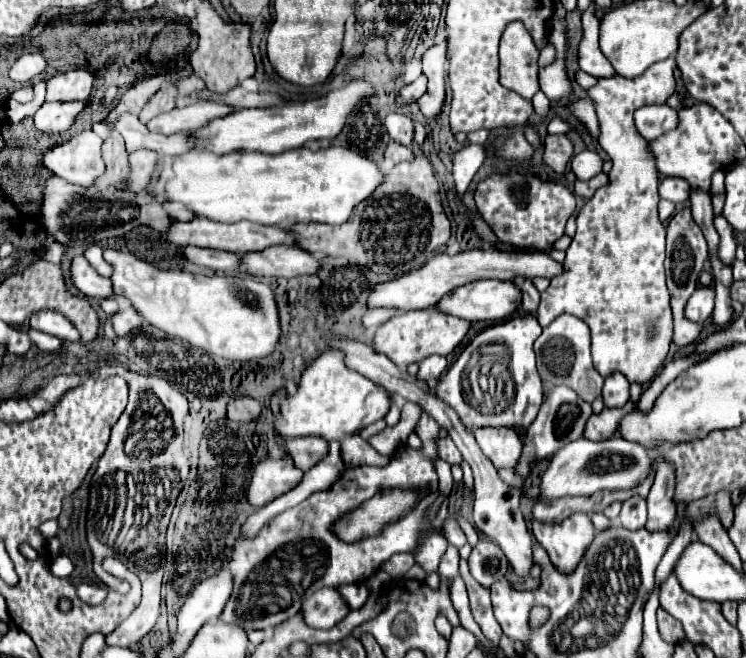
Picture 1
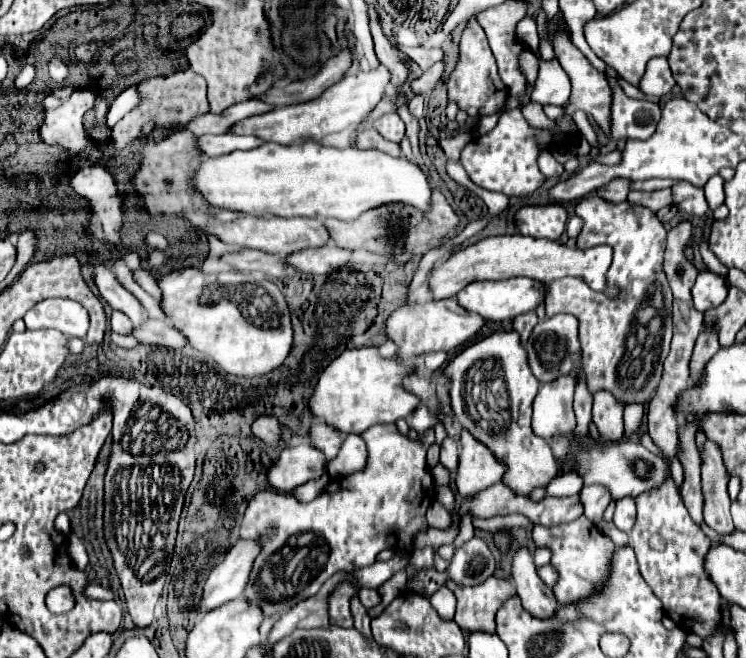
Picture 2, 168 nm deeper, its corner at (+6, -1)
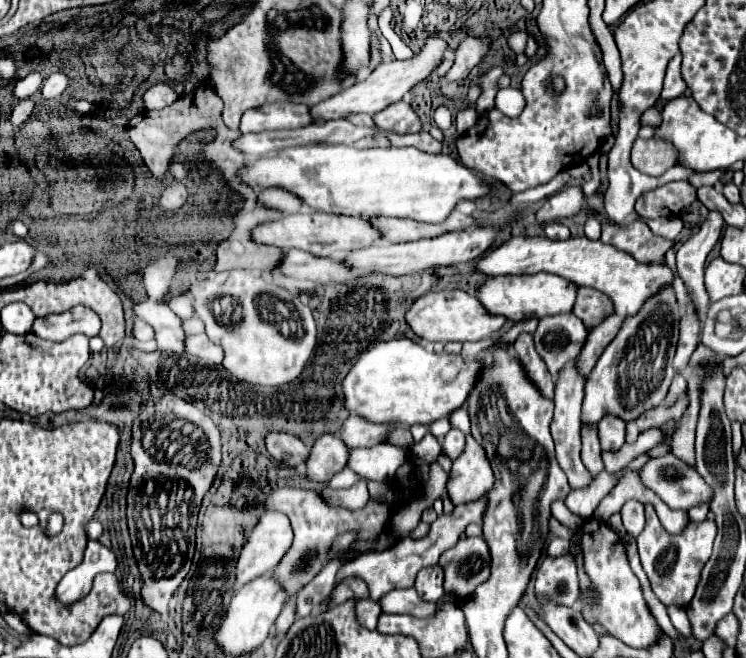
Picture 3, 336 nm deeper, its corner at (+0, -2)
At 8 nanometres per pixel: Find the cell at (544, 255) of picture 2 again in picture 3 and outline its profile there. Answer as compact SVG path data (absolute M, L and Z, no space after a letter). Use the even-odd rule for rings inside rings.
M511 237L507 243L503 243L497 249L491 249L483 259L479 259L477 271L485 273L485 275L501 275L501 273L519 275L519 273L547 271L547 273L565 277L577 285L593 287L601 293L605 293L613 301L615 311L609 319L599 323L595 327L595 331L591 331L591 335L589 335L589 339L581 351L583 363L579 363L579 371L583 371L583 375L591 373L599 355L619 333L623 321L631 315L637 315L637 311L643 307L643 303L647 299L657 295L665 285L671 285L675 279L671 267L665 261L639 263L629 253L619 251L613 245L605 245L601 241L591 241L587 237L571 237L565 241L551 241L547 237Z

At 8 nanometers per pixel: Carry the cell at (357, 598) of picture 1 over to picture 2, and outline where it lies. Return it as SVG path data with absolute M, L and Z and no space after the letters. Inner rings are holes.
M361 588L359 590L359 602L365 606L365 608L373 608L379 604L379 594L377 590L371 590L371 588Z

